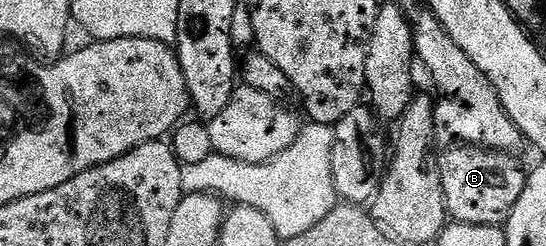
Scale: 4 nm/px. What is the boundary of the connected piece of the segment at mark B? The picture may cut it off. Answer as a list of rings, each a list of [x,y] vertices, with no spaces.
[[[456,145],[446,148],[439,155],[439,172],[448,216],[465,225],[498,227],[506,223],[528,177],[528,172],[519,168],[515,158],[514,154],[488,151],[486,147]]]

